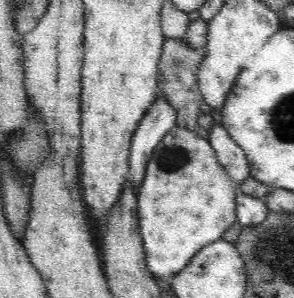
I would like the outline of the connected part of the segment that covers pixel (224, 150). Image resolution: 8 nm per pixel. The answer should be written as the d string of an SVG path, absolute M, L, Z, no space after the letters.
M214 124L209 130L208 141L215 149L216 158L227 175L241 186L250 178L250 169L245 151L229 136L222 125Z

